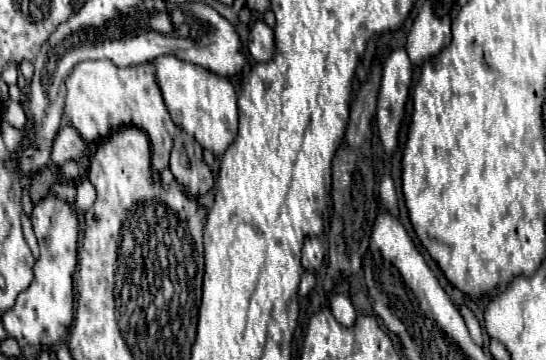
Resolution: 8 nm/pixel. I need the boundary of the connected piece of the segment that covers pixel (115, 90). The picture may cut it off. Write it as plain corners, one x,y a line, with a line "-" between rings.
109,59
77,63
67,77
65,113
71,125
87,141
99,141
99,137
105,137
111,133
111,129
121,125
139,127
153,141
153,159
157,159
155,171
161,171
169,165
169,153
177,135
177,125
173,123
161,99
153,63
143,63
137,67
117,67

